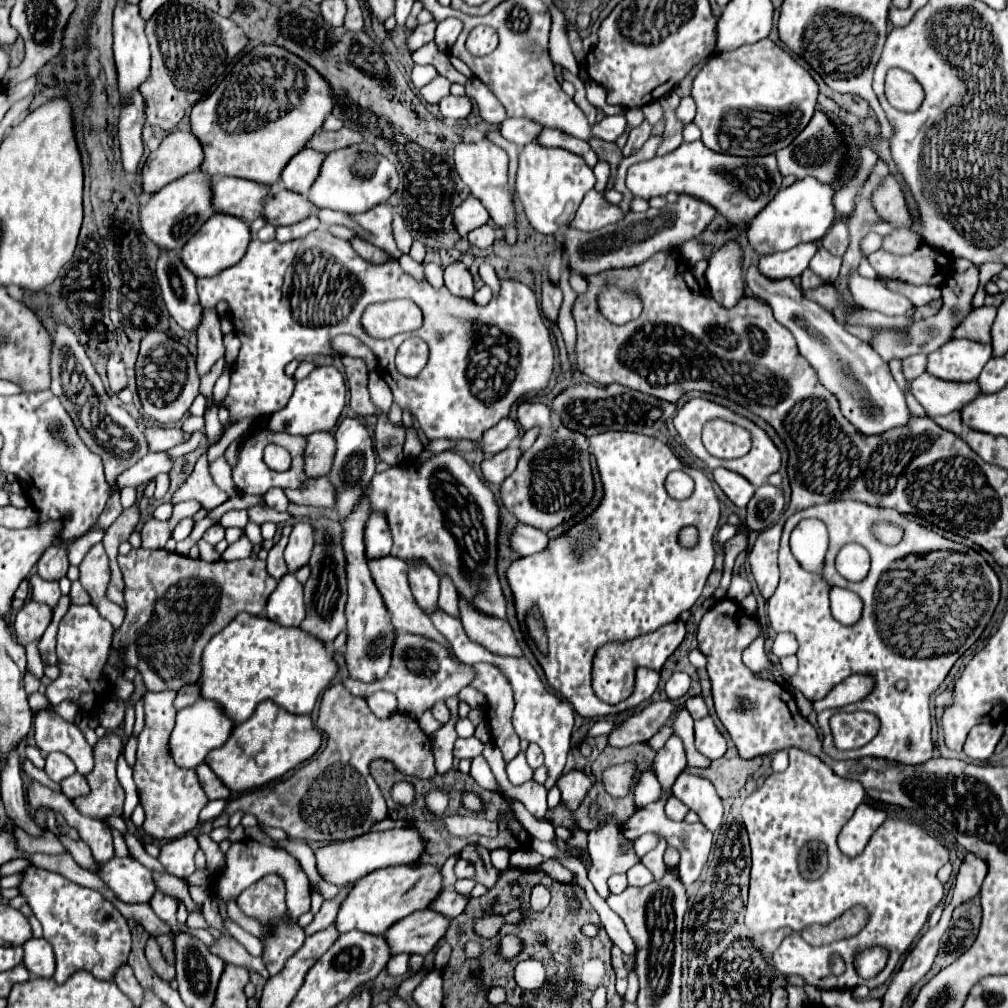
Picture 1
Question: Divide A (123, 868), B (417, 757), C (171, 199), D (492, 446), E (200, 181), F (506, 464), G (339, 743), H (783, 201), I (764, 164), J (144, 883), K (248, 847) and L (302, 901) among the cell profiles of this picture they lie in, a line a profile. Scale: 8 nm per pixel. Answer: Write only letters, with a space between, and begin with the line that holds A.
A J
B G
C E
D
F
H
I
K L

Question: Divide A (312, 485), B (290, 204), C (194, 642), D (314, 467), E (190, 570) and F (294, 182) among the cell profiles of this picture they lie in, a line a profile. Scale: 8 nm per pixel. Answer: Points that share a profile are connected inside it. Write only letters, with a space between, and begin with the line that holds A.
A
B
C E
D
F

